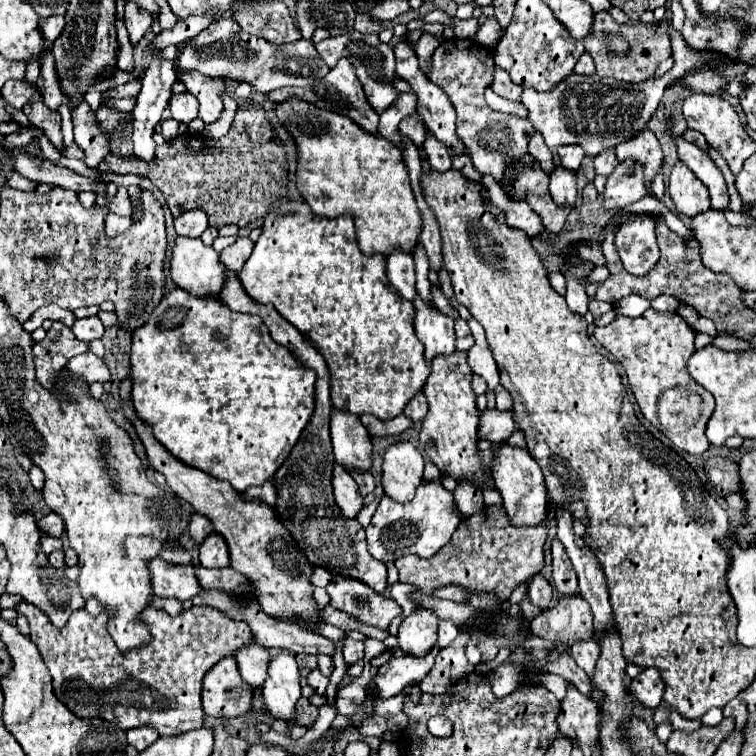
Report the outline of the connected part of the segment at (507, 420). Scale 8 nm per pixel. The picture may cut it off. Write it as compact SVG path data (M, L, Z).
M483 410L479 422L479 438L491 442L505 442L515 432L513 410Z

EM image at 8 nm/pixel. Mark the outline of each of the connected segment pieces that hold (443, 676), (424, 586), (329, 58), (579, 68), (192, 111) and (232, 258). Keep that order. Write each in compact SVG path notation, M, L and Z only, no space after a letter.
M461 634L457 640L453 640L447 648L443 648L429 674L421 680L419 688L421 692L429 694L445 694L451 686L451 678L465 678L467 674L473 672L473 666L465 658L465 646L467 638Z
M485 508L481 516L463 518L453 538L433 558L423 560L419 556L405 556L395 560L395 566L401 582L407 582L427 594L445 584L461 584L467 590L495 592L507 600L517 584L535 576L545 565L546 538L545 524L541 528L511 528L503 508Z
M349 32L349 36L337 36L337 38L331 36L331 38L321 40L315 46L317 46L321 58L327 62L329 68L333 68L341 56L347 56L353 62L353 66L357 70L357 78L363 84L365 96L367 96L367 100L371 102L371 106L375 108L377 114L381 114L387 106L391 106L393 100L399 96L399 92L391 86L391 78L395 78L395 56L393 56L393 50L387 44L379 42L377 34Z
M583 52L583 56L581 56L579 62L575 64L575 72L577 72L577 74L593 74L593 72L595 72L595 62L593 62L591 54Z
M173 94L169 102L169 112L177 122L189 124L193 118L197 118L197 100L191 94Z
M237 238L235 244L227 246L223 252L221 252L221 264L225 268L231 268L231 270L241 270L243 264L249 260L251 252L253 252L253 242L249 238Z

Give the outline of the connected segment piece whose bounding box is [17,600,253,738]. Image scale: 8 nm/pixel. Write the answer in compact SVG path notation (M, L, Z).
M25 600L19 602L17 612L29 622L29 636L37 644L41 658L53 676L57 698L73 710L73 714L79 718L101 716L123 730L151 726L161 738L203 728L205 714L201 706L201 688L207 670L253 642L247 622L233 620L215 608L193 606L175 618L163 610L145 608L139 618L149 628L151 642L129 650L123 656L107 634L107 622L111 620L111 614L107 612L91 616L81 608L71 614L61 630L55 628L37 606L31 606Z

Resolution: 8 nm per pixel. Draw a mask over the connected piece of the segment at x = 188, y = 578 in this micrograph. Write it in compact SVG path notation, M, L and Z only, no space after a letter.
M153 558L147 564L147 570L151 574L151 588L155 596L177 598L183 602L199 592L199 582L195 578L191 564L179 566L169 564L161 558Z

